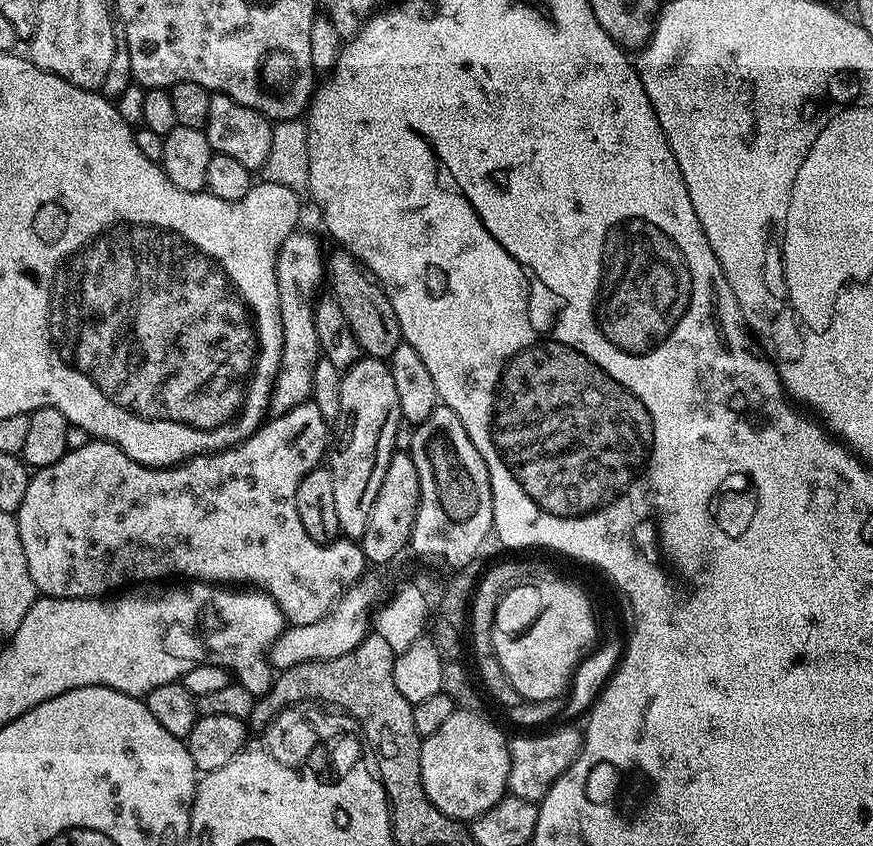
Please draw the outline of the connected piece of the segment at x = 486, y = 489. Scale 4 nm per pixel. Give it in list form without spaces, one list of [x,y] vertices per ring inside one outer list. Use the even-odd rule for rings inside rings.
[[[438,406],[428,419],[432,428],[436,428],[436,440],[432,440],[432,464],[436,464],[436,480],[440,480],[440,494],[452,520],[472,521],[482,508],[492,508],[492,483],[488,477],[488,467],[478,454],[474,442],[470,442],[470,434],[466,434],[466,426],[454,414],[454,410]]]

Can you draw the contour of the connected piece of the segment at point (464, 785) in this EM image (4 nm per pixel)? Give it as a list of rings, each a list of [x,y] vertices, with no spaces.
[[[452,712],[445,724],[420,745],[420,783],[424,785],[424,794],[444,816],[451,817],[453,821],[471,822],[504,799],[511,766],[509,737],[504,737],[503,730],[480,712]]]

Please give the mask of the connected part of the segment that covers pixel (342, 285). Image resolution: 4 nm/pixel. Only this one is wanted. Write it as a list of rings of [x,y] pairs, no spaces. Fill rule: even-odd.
[[[336,250],[333,254],[332,282],[335,292],[333,295],[339,301],[340,309],[344,311],[344,323],[360,344],[363,355],[387,361],[404,339],[398,314],[394,314],[394,306],[390,306],[390,298],[375,279],[357,263],[351,252]]]

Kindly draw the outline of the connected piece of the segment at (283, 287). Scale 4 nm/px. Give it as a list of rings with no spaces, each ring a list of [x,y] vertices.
[[[293,230],[280,244],[280,253],[276,256],[276,281],[280,290],[280,316],[284,319],[284,347],[282,349],[282,363],[278,369],[274,385],[275,403],[280,403],[281,409],[297,408],[313,395],[316,362],[321,359],[322,349],[316,335],[314,323],[313,300],[317,295],[316,287],[320,284],[320,244],[308,232]]]

